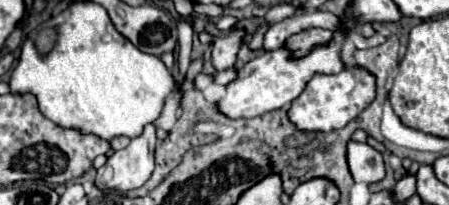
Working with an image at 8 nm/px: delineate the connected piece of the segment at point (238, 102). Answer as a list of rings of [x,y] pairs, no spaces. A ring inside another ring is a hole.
[[[335,30],[333,40],[327,46],[317,46],[305,58],[291,58],[285,48],[277,48],[273,52],[263,52],[255,60],[247,62],[233,82],[227,84],[225,96],[217,102],[219,112],[227,118],[255,118],[271,110],[287,108],[305,88],[305,84],[313,78],[315,72],[319,74],[339,74],[343,70],[341,62],[341,46],[345,42],[345,34]]]

